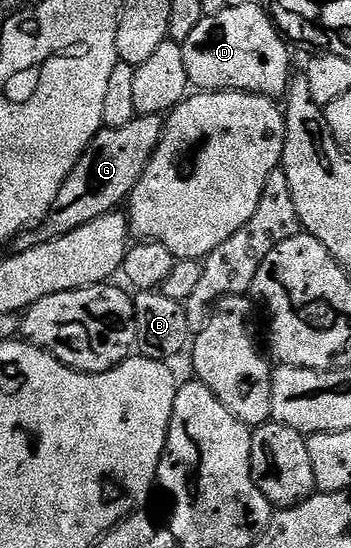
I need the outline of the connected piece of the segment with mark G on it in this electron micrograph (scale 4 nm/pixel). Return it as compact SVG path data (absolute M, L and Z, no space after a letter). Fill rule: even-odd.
M136 115L129 125L104 127L97 132L61 185L46 219L38 228L38 238L55 239L58 235L69 233L97 217L122 208L135 188L139 174L147 167L147 160L159 144L164 122L164 116L161 115Z

